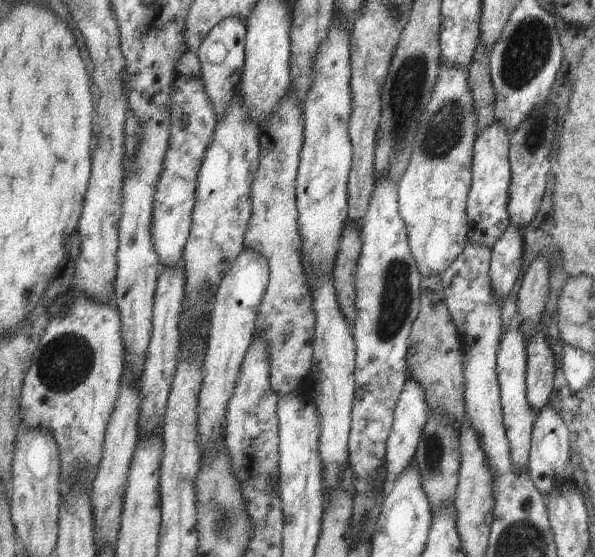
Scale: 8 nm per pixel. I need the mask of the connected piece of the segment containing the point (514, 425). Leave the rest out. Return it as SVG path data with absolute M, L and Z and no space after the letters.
M514 319L511 326L501 336L495 358L495 371L499 390L502 424L509 444L509 459L517 473L527 474L527 458L534 414L526 402L525 389L525 344L524 336Z

